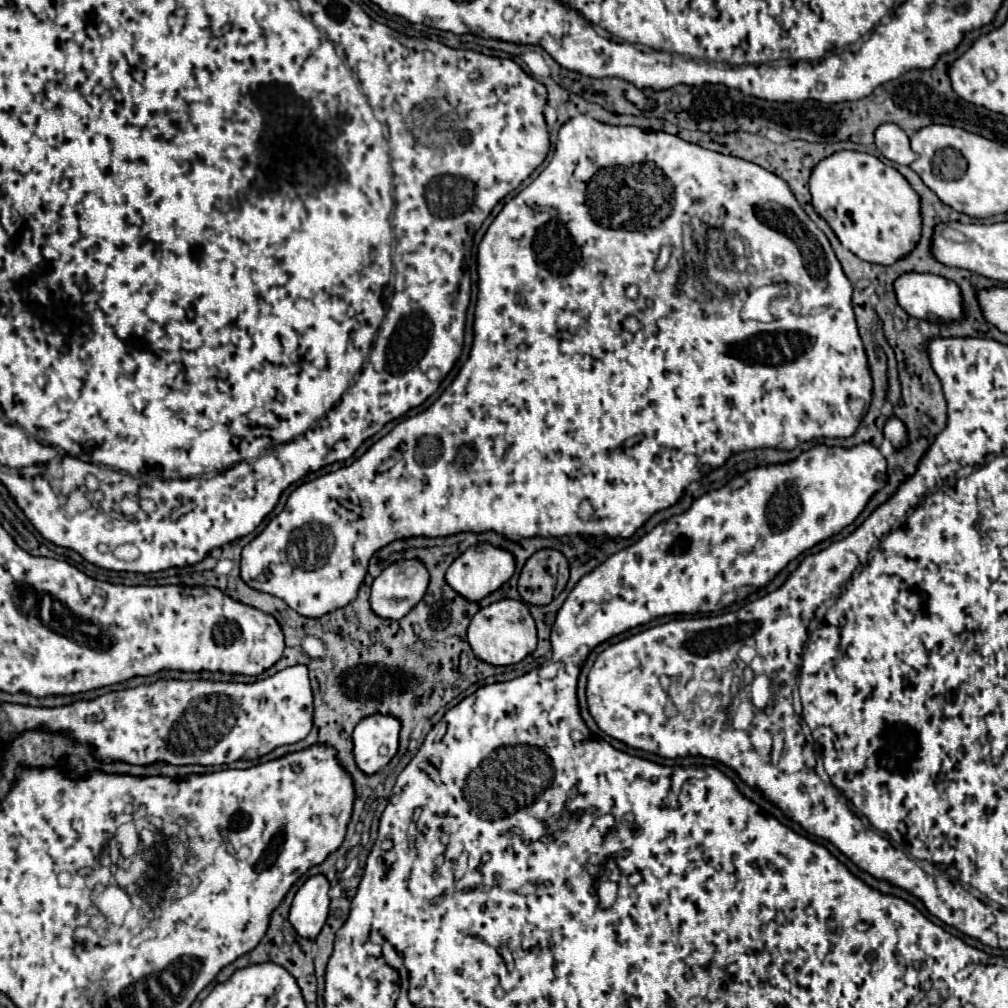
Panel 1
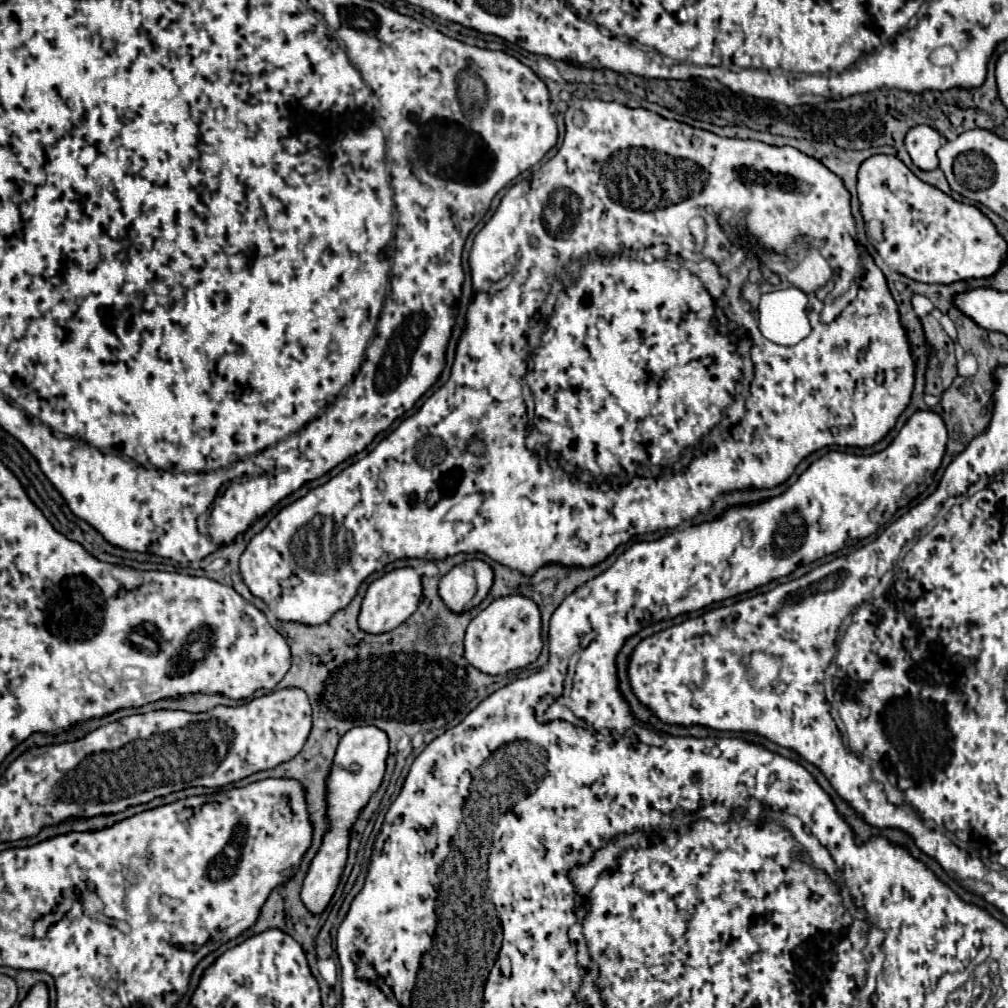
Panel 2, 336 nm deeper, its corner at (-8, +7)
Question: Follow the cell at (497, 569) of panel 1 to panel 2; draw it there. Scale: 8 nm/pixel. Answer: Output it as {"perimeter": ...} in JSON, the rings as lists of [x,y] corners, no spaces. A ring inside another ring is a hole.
{"perimeter":[[[479,559],[455,565],[439,583],[439,595],[455,613],[477,607],[493,585],[493,569]]]}

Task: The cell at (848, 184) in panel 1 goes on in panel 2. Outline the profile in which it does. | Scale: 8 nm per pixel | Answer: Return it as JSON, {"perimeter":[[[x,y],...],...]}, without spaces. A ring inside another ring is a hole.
{"perimeter":[[[871,155],[857,171],[857,197],[865,221],[877,219],[883,225],[883,241],[875,245],[881,259],[897,273],[921,283],[955,283],[995,275],[1007,261],[1007,243],[995,231],[993,223],[973,205],[957,203],[937,187],[917,179],[895,155]]]}

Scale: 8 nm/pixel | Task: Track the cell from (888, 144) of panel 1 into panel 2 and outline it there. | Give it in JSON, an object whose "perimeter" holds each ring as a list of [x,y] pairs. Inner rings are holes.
{"perimeter":[[[915,125],[905,137],[905,147],[919,169],[931,171],[939,163],[937,149],[941,147],[941,135],[929,125]]]}

